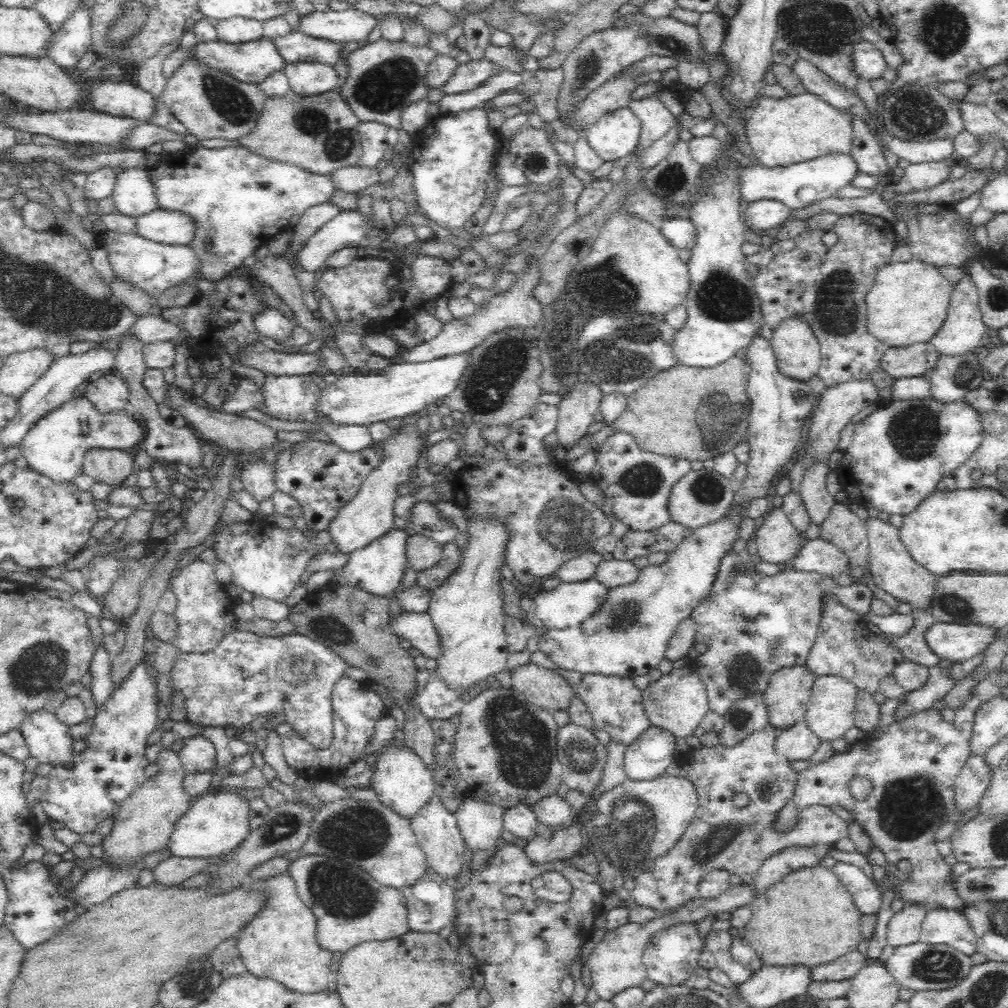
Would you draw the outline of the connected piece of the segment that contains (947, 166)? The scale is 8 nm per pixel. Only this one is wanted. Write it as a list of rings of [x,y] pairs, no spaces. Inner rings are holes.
[[[953,157],[938,162],[910,163],[905,168],[905,175],[900,182],[894,185],[894,188],[892,185],[888,187],[896,194],[936,187],[937,184],[950,179],[950,173],[956,162],[959,163],[959,160]]]

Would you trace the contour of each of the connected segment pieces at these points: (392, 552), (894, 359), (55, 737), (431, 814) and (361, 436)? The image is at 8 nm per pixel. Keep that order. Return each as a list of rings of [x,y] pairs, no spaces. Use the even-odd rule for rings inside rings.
[[[393,528],[367,547],[350,552],[348,561],[344,566],[332,569],[332,576],[328,580],[329,586],[350,586],[366,591],[374,596],[385,598],[394,594],[400,580],[402,580],[403,574],[407,571],[405,566],[406,555],[404,555],[407,535],[408,531]]]
[[[916,342],[902,347],[890,347],[882,357],[878,368],[888,372],[894,379],[926,376],[939,352],[932,342]]]
[[[43,709],[28,714],[17,730],[25,739],[30,756],[38,762],[68,764],[72,750],[72,740],[68,727],[55,718],[54,713]]]
[[[432,794],[419,809],[419,812],[416,812],[409,820],[420,848],[424,851],[427,867],[435,870],[440,876],[452,880],[460,872],[462,862],[469,856],[468,848],[459,831],[454,814],[444,807],[438,795]]]
[[[322,421],[320,426],[334,443],[349,453],[360,452],[373,442],[367,426],[335,427],[326,421]]]

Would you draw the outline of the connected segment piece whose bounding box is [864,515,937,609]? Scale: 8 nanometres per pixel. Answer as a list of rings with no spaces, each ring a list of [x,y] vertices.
[[[868,515],[864,524],[869,540],[871,575],[874,584],[877,588],[892,594],[898,601],[909,602],[912,608],[927,609],[937,575],[932,574],[910,556],[899,537],[899,528],[893,526],[890,521],[884,522],[878,517]]]

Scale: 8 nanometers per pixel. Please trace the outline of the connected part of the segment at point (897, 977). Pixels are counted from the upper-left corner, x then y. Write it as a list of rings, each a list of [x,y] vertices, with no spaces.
[[[918,941],[908,946],[896,947],[894,954],[886,960],[884,966],[888,974],[900,987],[912,988],[912,990],[920,992],[954,988],[970,974],[972,967],[976,965],[974,965],[970,956],[947,944],[937,944],[937,946],[929,944],[925,946],[922,941]]]

